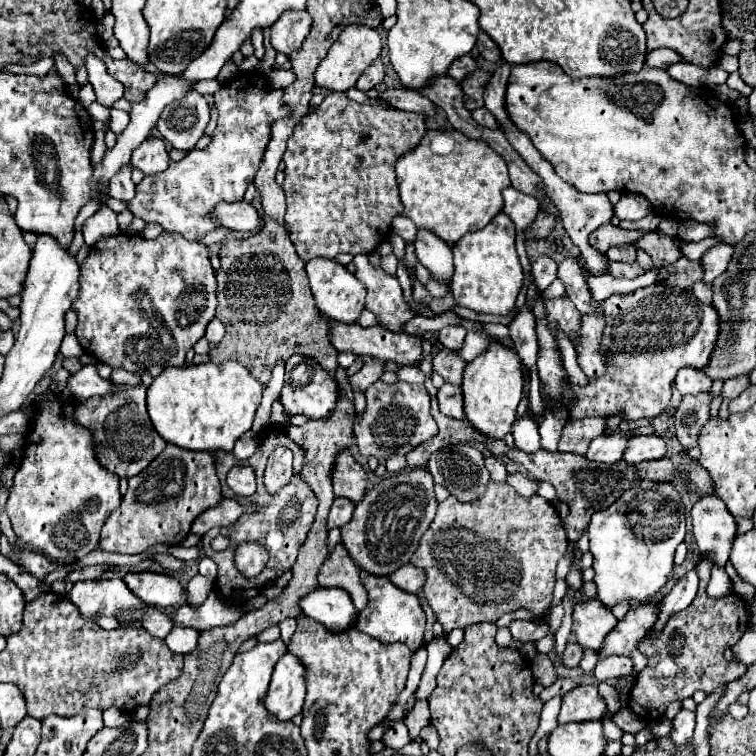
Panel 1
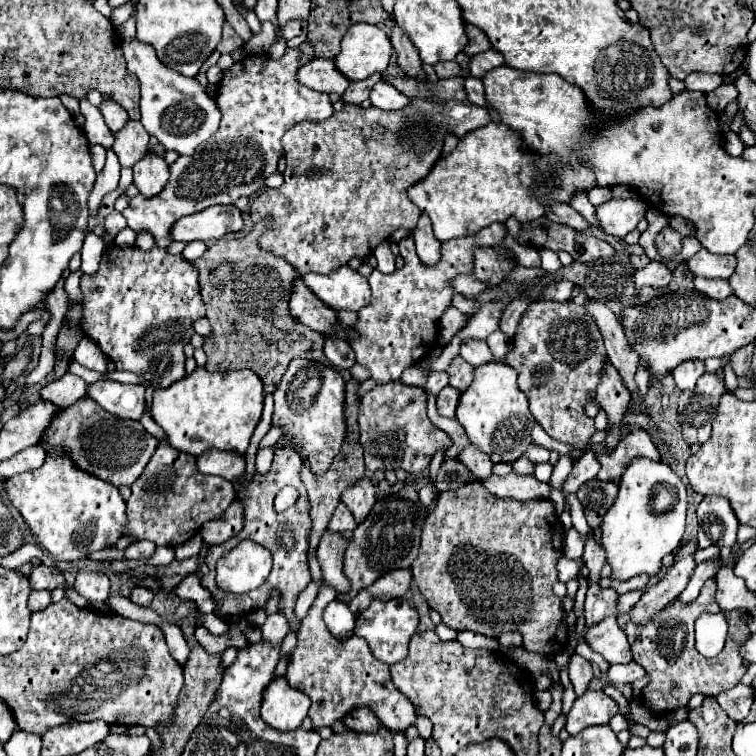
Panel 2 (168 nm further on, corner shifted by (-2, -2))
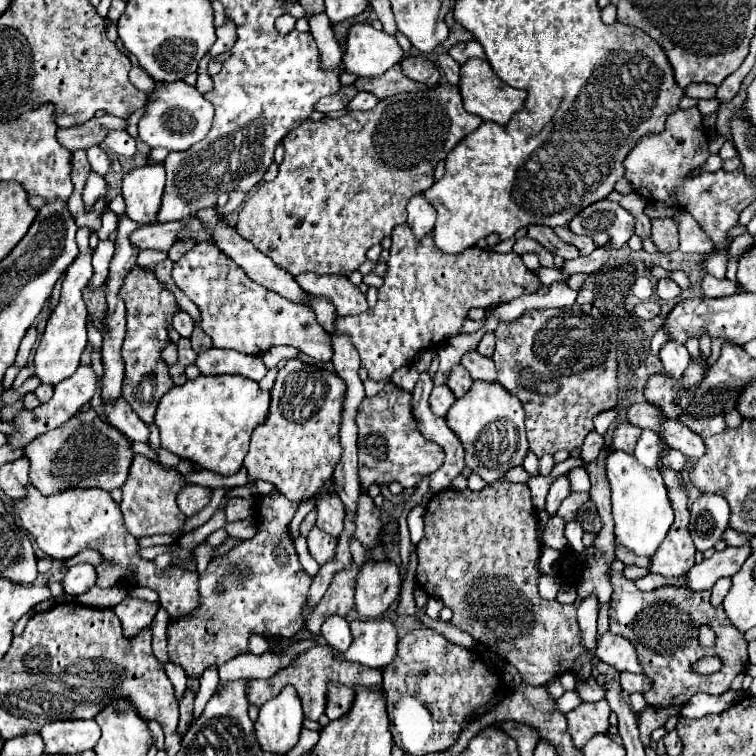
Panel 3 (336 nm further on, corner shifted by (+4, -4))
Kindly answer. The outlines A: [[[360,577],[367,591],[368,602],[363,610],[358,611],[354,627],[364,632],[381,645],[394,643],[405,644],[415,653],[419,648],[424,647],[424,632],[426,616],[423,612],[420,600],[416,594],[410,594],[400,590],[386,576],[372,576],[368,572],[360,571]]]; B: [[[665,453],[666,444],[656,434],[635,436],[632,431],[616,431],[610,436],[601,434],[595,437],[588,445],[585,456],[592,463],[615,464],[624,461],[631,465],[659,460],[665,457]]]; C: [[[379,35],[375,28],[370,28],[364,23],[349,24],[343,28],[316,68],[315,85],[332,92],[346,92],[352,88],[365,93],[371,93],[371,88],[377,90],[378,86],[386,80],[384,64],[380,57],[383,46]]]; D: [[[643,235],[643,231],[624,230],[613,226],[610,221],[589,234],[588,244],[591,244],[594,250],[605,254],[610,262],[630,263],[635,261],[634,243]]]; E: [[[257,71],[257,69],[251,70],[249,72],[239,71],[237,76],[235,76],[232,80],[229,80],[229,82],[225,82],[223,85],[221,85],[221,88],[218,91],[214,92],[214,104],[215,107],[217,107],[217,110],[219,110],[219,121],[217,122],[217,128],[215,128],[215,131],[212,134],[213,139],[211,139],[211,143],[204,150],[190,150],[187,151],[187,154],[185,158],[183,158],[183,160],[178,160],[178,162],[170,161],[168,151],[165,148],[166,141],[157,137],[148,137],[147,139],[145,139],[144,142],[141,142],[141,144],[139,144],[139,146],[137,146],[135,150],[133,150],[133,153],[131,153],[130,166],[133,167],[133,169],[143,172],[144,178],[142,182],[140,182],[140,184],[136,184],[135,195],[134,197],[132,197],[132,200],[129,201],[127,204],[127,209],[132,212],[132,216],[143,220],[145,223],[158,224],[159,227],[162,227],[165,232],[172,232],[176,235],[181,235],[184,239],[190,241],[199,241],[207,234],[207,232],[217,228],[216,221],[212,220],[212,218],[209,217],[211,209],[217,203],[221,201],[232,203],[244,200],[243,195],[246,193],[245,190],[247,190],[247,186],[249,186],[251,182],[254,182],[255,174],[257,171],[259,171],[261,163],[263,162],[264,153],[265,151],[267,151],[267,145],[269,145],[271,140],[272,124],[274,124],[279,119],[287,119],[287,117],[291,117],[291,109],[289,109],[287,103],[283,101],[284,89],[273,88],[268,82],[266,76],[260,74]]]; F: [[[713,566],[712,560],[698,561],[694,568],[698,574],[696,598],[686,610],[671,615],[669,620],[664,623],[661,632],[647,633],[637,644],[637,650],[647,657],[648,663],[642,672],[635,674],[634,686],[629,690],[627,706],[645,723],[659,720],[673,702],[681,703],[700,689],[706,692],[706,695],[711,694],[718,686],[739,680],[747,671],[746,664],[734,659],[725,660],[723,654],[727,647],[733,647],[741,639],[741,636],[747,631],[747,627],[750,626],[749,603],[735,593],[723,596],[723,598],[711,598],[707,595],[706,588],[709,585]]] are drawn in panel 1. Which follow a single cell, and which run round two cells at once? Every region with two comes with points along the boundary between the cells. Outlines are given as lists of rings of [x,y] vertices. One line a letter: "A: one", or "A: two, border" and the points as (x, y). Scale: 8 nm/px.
A: one
B: two, border (634, 435), (626, 443), (622, 451), (622, 460)
C: two, border (379, 57), (359, 76), (353, 87)
D: two, border (633, 245), (614, 245), (604, 253)
E: two, border (170, 161), (166, 168), (157, 174), (144, 176)
F: one

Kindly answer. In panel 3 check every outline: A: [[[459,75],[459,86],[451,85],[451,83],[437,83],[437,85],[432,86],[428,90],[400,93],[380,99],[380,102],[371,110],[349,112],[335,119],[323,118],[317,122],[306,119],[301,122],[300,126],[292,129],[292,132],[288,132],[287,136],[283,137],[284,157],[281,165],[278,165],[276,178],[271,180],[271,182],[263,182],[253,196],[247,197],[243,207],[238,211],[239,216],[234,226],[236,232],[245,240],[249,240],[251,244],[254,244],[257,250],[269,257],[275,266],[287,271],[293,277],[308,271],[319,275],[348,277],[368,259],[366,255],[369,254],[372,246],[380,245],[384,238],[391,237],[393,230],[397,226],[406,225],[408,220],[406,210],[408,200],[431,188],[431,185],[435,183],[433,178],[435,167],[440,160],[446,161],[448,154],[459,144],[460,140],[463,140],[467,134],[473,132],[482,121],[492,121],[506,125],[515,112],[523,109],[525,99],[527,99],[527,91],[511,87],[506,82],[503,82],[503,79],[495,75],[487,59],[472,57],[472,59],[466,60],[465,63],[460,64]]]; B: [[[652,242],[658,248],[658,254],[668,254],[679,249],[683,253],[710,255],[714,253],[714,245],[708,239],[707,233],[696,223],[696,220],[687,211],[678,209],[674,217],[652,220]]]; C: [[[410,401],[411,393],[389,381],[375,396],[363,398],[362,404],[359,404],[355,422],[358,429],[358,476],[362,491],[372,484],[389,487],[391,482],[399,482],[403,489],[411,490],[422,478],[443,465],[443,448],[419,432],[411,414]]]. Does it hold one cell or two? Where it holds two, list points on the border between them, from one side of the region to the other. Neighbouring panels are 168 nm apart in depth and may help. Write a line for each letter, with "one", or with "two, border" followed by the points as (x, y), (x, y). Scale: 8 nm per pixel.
A: two, border (458, 86), (462, 105), (471, 113), (478, 115), (482, 120)
B: two, border (674, 216), (678, 229), (678, 248)
C: one

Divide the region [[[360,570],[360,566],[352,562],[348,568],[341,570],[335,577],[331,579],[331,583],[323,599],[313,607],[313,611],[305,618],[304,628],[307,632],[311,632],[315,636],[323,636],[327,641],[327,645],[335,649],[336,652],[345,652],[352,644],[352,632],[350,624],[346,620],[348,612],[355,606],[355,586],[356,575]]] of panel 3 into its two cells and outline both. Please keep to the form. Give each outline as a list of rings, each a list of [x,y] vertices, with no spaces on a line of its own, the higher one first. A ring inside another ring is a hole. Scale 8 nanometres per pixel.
[[[352,562],[348,568],[341,570],[331,579],[331,583],[323,599],[313,607],[313,611],[305,618],[304,628],[315,636],[319,636],[324,620],[328,616],[347,616],[355,606],[356,575],[360,566]]]
[[[328,616],[320,629],[320,635],[327,641],[327,645],[336,652],[345,652],[352,644],[350,624],[345,617]]]

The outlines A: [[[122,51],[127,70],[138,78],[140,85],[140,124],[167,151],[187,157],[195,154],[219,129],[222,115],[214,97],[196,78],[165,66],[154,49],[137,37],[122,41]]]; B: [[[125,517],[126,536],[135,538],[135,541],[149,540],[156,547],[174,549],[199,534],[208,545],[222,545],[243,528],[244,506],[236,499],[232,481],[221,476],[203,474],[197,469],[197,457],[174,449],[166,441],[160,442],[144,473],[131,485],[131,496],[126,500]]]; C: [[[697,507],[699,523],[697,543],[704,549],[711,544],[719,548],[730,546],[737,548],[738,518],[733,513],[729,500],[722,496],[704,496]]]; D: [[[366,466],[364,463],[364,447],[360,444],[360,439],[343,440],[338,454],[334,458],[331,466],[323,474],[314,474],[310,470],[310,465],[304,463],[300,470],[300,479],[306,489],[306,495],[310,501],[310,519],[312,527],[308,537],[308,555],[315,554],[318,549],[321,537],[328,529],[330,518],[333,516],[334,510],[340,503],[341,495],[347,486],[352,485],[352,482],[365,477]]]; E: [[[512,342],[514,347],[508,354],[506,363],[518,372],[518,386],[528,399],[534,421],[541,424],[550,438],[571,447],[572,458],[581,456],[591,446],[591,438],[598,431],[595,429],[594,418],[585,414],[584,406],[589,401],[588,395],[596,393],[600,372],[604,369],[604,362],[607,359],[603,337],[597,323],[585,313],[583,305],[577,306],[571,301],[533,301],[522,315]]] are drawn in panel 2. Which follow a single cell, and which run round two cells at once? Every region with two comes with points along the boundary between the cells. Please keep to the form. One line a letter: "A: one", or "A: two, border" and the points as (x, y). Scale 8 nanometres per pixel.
A: one
B: two, border (236, 499), (218, 517), (206, 521), (197, 531), (198, 533)
C: one
D: one
E: one

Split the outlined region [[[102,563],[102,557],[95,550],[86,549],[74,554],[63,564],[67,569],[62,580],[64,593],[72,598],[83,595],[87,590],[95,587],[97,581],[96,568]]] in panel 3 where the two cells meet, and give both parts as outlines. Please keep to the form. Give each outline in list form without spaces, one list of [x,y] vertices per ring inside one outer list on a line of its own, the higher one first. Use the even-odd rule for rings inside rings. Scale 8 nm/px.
[[[86,549],[78,552],[78,554],[74,554],[73,557],[68,560],[64,560],[63,562],[66,569],[71,568],[71,566],[76,566],[79,563],[92,564],[93,567],[97,567],[102,563],[102,557],[99,555],[99,552]]]
[[[79,563],[67,569],[65,578],[62,580],[63,591],[76,598],[95,587],[96,581],[96,568],[92,564]]]

